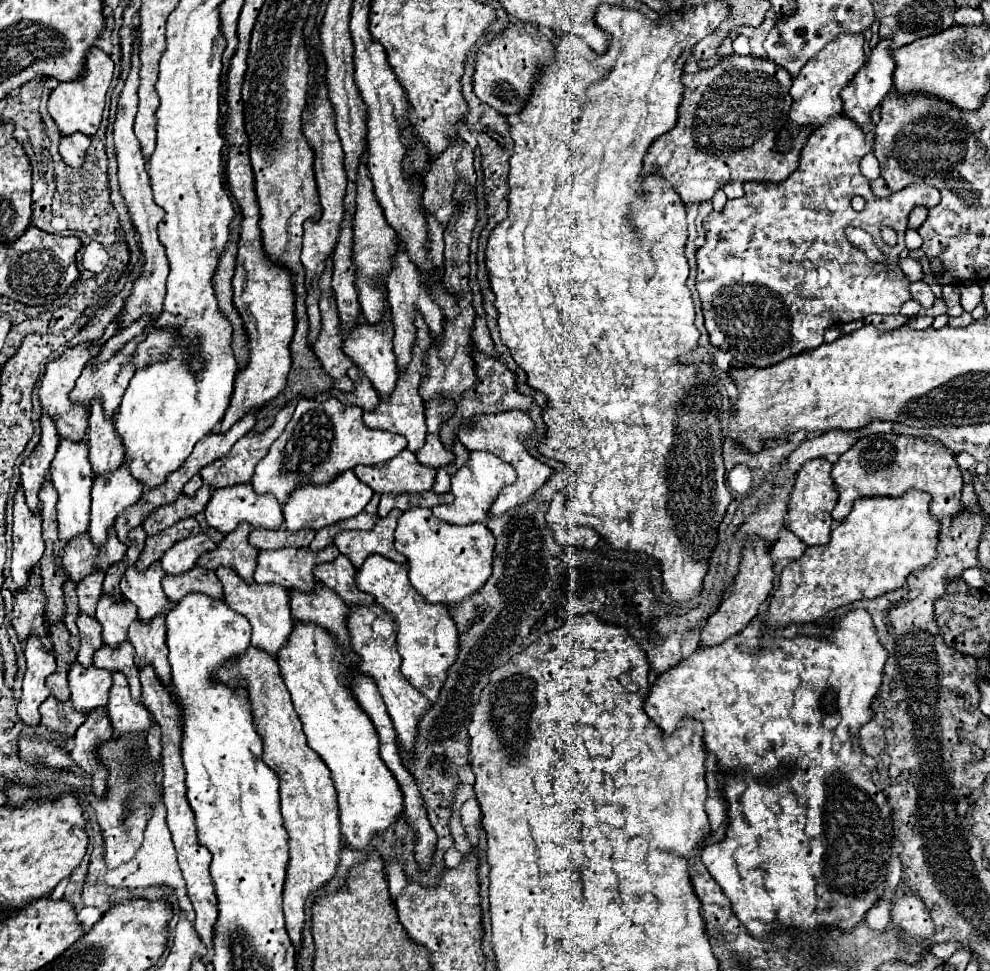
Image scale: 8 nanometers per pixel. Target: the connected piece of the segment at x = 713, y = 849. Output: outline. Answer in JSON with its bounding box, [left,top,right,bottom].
[644,609,894,939]

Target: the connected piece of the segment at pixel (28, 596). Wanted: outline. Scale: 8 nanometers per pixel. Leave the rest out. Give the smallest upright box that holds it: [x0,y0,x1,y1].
[12,571,48,641]

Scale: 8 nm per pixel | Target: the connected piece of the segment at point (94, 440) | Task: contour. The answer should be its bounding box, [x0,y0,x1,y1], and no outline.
[86,401,124,475]

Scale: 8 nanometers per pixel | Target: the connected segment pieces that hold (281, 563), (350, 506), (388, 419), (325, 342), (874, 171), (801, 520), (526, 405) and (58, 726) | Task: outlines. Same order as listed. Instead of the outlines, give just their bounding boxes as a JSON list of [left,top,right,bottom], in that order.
[[254,545,340,591],[284,469,372,531],[364,313,430,451],[312,255,354,391],[860,153,880,181],[786,459,838,547],[440,345,534,449],[40,695,86,737]]

